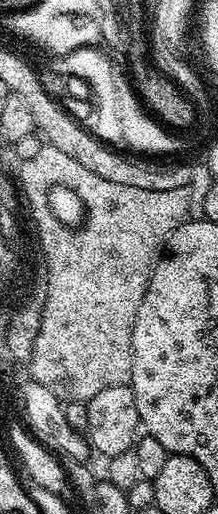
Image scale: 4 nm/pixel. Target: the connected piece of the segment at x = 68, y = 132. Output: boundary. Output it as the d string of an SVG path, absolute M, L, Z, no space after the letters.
M33 89L29 101L25 101L29 113L33 113L35 131L41 136L42 142L53 149L61 149L73 161L85 165L97 173L97 177L105 177L105 181L117 181L117 185L133 185L136 189L181 189L191 187L191 171L183 163L171 163L166 167L163 161L147 161L151 163L138 163L135 159L126 159L122 150L116 149L103 140L98 139L91 131L84 129L69 112L59 104L58 99L47 90Z

